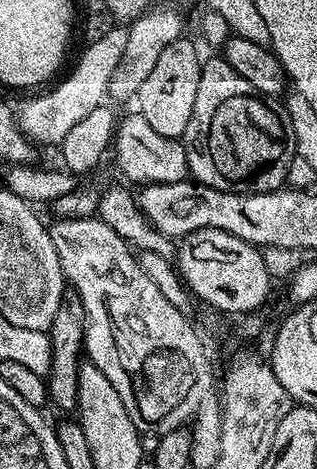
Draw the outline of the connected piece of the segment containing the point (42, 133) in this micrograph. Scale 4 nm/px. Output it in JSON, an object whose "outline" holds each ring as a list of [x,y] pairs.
{"outline":[[[107,29],[99,38],[93,39],[89,43],[91,46],[83,52],[82,59],[74,66],[74,71],[55,90],[50,90],[47,94],[42,94],[39,98],[24,103],[22,111],[19,109],[16,117],[17,123],[27,139],[34,142],[36,140],[61,144],[64,136],[68,136],[68,132],[72,132],[72,127],[80,120],[84,120],[84,116],[88,116],[88,112],[92,112],[92,108],[103,105],[104,99],[110,93],[112,72],[116,72],[116,68],[124,56],[124,44],[128,44],[125,29]]]}

